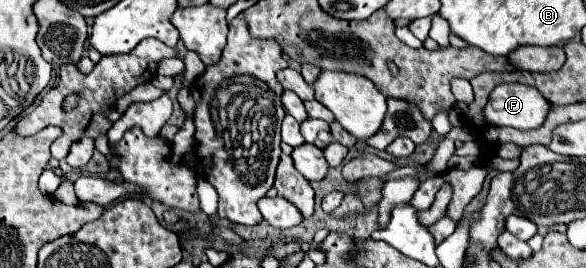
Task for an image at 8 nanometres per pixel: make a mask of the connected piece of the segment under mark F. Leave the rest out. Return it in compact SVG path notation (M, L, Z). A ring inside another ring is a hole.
M504 82L490 92L484 116L496 126L532 130L544 124L548 110L550 102L536 88L516 82Z

